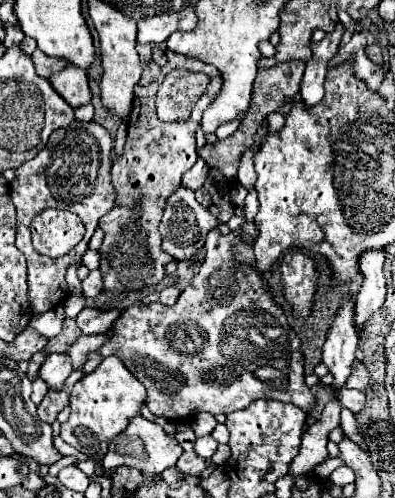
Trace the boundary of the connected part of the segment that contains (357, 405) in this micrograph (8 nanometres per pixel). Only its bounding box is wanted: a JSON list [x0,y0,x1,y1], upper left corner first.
[317,382,365,412]

